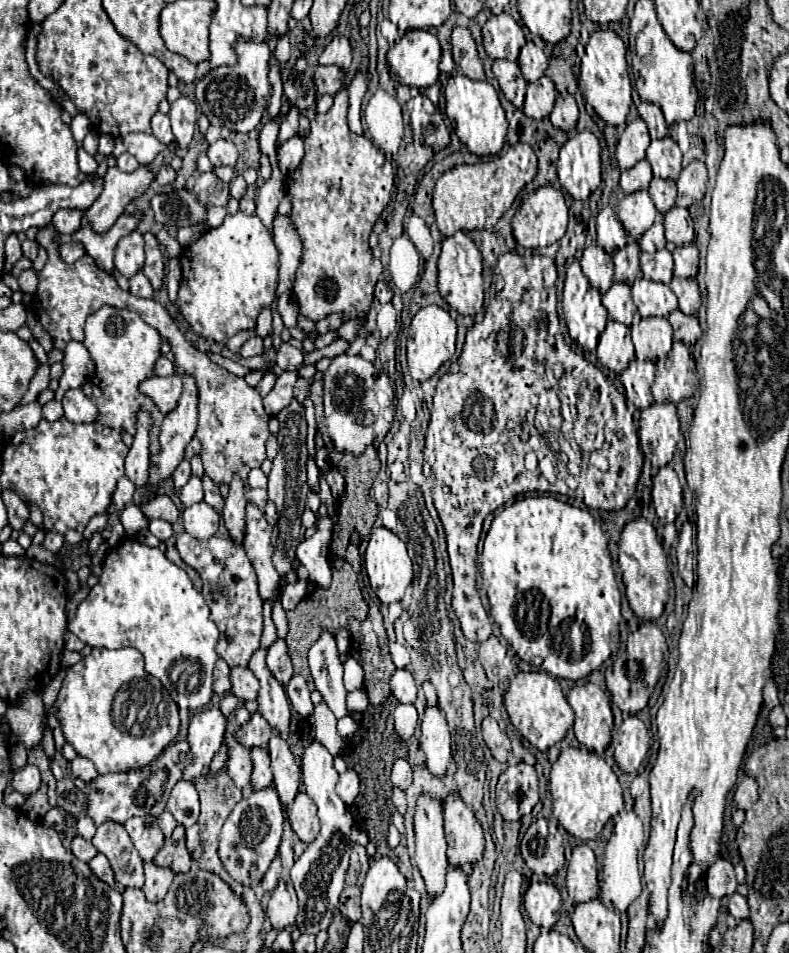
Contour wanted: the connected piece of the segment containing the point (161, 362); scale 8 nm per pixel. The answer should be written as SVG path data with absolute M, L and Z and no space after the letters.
M161 356L161 358L157 360L157 364L155 364L155 372L157 372L159 376L173 376L177 370L175 370L175 366L173 366L171 360L167 360L165 356Z

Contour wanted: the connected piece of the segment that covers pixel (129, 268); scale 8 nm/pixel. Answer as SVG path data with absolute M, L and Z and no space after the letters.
M131 232L117 244L115 252L115 268L123 276L133 276L137 274L145 264L145 252L143 252L143 234L141 232Z

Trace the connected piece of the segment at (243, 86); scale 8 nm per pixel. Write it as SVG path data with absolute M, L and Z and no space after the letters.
M267 40L265 42L237 42L237 44L233 44L233 50L237 52L237 64L209 70L201 80L197 80L195 96L197 96L197 104L201 106L203 114L209 118L211 124L225 126L233 132L251 132L261 122L261 116L269 104L271 84L269 84L267 76L269 76L269 60L271 60L273 52L271 52Z

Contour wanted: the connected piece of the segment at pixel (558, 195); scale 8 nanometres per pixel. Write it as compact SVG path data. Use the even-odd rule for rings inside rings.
M543 186L535 192L531 192L519 206L519 210L513 216L513 236L519 246L523 248L543 248L563 238L567 228L567 202L563 192L555 190L553 186Z

